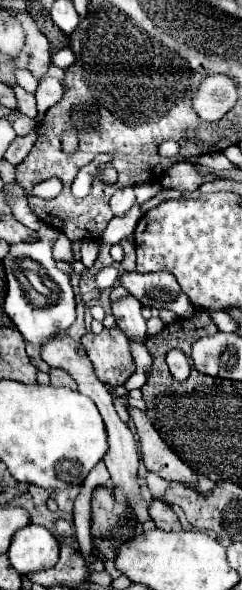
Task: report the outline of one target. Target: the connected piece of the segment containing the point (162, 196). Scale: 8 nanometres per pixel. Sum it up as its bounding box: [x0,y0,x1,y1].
[141,189,182,213]

